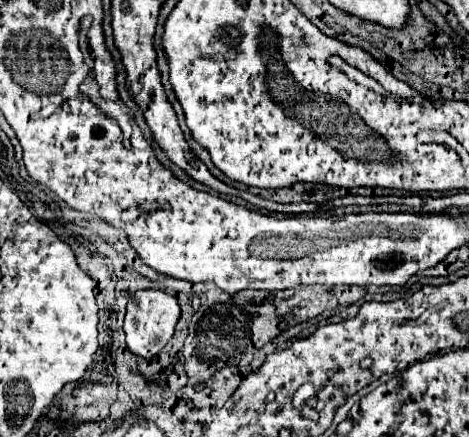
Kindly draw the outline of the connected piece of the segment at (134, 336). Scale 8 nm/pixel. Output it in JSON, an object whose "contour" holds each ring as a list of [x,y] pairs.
{"contour":[[[138,290],[128,300],[128,312],[124,318],[124,332],[126,332],[126,344],[132,354],[142,358],[154,358],[166,342],[174,334],[174,326],[180,318],[180,306],[178,300],[162,290]]]}

